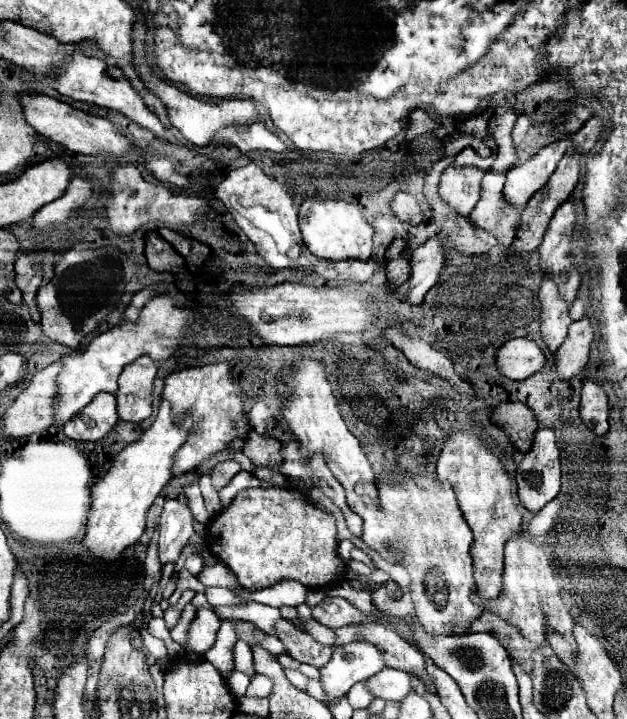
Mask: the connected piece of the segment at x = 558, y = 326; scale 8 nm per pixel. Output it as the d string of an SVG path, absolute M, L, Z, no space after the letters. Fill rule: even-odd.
M543 278L539 290L539 302L541 302L541 336L551 354L555 354L559 344L565 340L567 328L571 324L569 304L561 300L553 278Z

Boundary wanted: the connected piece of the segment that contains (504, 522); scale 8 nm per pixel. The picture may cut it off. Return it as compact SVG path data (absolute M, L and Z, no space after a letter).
M453 432L451 438L443 444L435 470L439 480L447 480L451 484L461 510L465 512L465 520L473 530L473 562L479 594L485 600L493 600L503 592L503 548L511 538L519 534L523 518L513 482L503 470L499 456L495 456L485 442L463 432Z

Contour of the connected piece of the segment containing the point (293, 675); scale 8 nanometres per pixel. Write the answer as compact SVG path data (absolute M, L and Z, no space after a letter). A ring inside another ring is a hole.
M284 668L283 670L285 672L285 675L289 679L289 681L295 687L299 688L300 690L305 691L305 688L307 686L306 684L309 681L309 679L304 674L290 668Z

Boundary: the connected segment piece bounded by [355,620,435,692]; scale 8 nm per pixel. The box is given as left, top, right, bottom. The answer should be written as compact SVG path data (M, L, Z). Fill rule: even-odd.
M359 622L355 624L359 628L359 642L367 642L381 648L381 654L385 656L385 664L397 670L405 670L405 672L413 672L417 676L421 676L427 682L427 688L431 692L435 692L433 680L429 678L429 674L425 672L425 662L423 662L423 654L419 650L415 650L405 638L401 638L395 630L379 624L379 622Z

